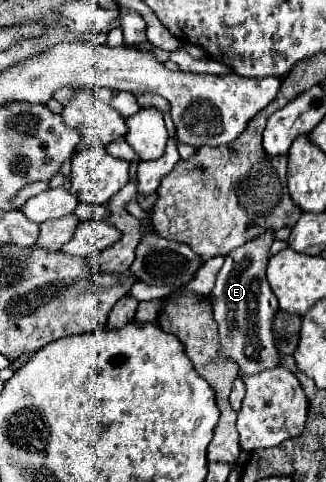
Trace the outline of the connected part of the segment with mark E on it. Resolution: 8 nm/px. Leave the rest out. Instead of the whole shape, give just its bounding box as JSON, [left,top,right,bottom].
[207,229,279,375]

